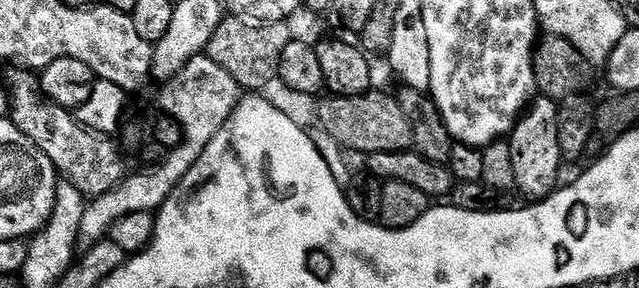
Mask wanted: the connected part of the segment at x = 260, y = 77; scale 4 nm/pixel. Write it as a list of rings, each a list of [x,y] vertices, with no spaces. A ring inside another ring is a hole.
[[[225,18],[209,42],[207,55],[231,74],[241,90],[265,90],[261,88],[278,79],[281,56],[291,41],[285,27],[284,23],[254,26],[236,18]]]

